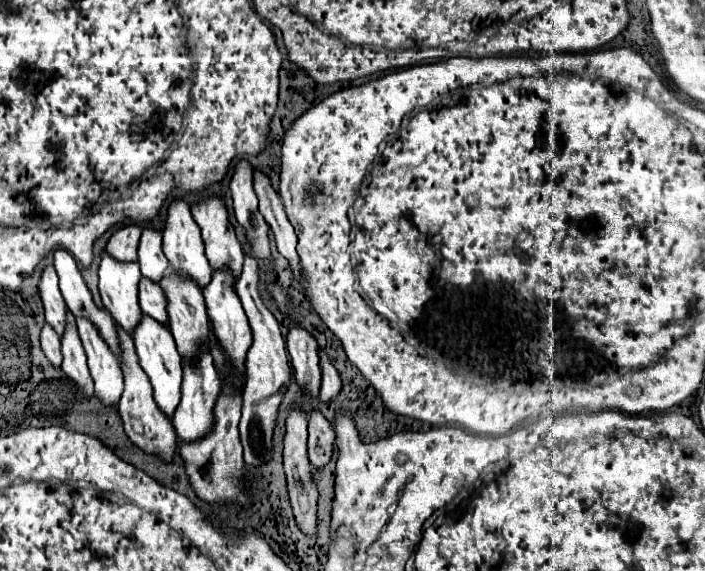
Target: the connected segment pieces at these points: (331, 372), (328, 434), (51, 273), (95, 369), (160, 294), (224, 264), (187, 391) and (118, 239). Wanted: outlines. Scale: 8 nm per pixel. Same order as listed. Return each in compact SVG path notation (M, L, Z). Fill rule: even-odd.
M320 352L320 366L322 366L322 388L320 388L320 402L324 404L330 404L340 388L342 388L342 380L336 372L336 368L330 364L330 360L326 358L324 352Z
M312 412L310 420L308 420L308 454L310 454L310 462L316 470L322 470L334 452L334 430L330 426L330 422L320 414L320 412Z
M48 266L42 272L40 278L40 296L44 302L44 312L46 312L46 322L56 330L56 334L62 338L62 332L66 330L66 302L64 296L58 288L58 276L52 266Z
M76 318L76 326L88 356L88 368L94 378L94 394L106 408L116 408L124 386L120 364L106 342L102 342L90 320Z
M142 278L140 282L140 306L142 312L154 320L160 320L160 324L166 324L166 292L160 288L160 284L152 284L150 280Z
M208 198L208 200L204 200L204 202L200 202L192 208L192 216L200 226L202 240L204 240L204 246L206 246L206 258L208 258L212 270L228 270L230 276L234 278L234 284L236 284L238 276L242 274L244 254L242 254L242 246L240 246L240 242L234 234L234 228L228 222L228 212L224 208L224 202L220 198Z
M206 352L196 362L184 362L182 366L184 366L182 400L180 400L180 406L176 408L172 424L176 430L176 438L180 442L192 442L196 438L200 440L200 436L204 436L204 432L214 426L214 404L220 392L220 376L218 376L218 370L214 368L212 356Z
M134 224L116 230L112 234L108 246L106 246L106 252L118 262L136 262L138 260L136 250L138 250L140 234L142 234L142 230Z

